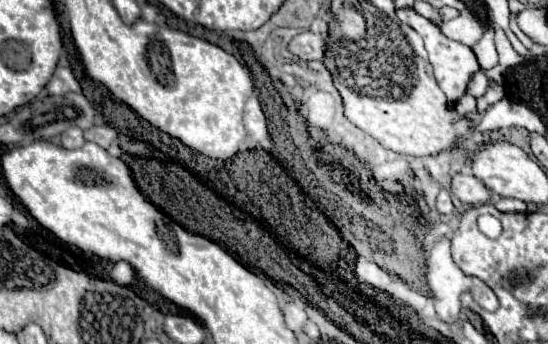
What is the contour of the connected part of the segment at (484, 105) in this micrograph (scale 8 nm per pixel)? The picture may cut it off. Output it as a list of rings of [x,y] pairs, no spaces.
[[[490,83],[483,97],[477,99],[477,109],[483,113],[492,104],[505,97],[504,88],[501,85]]]

